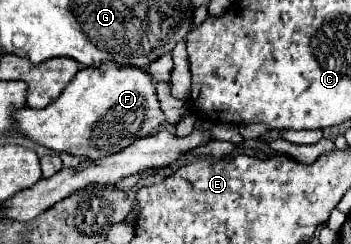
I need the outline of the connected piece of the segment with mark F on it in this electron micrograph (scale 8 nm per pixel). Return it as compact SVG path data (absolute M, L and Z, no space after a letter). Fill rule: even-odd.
M102 63L100 67L84 67L74 79L66 85L62 95L44 109L24 107L16 111L16 131L28 135L32 141L54 149L68 151L72 155L82 155L86 159L102 159L106 155L118 153L124 147L132 145L140 137L148 137L166 123L166 115L158 103L158 95L152 83L152 77L146 69L140 67L116 67L116 63Z

